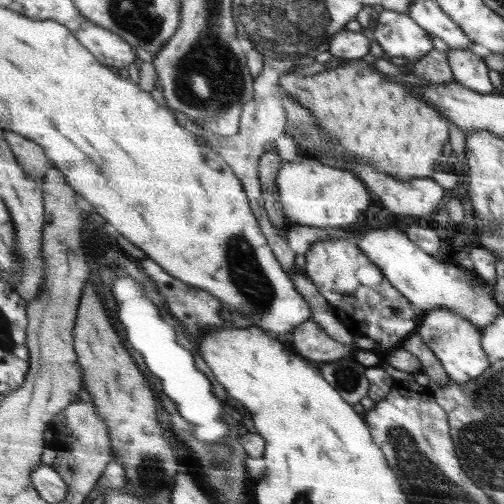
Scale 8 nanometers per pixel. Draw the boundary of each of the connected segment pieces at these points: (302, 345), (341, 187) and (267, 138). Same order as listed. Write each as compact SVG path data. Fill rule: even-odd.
M312 320L300 324L295 330L292 330L291 336L293 336L293 340L290 345L294 353L317 365L348 357L350 356L350 350L353 348L353 345L348 346L347 344L342 344L334 340L331 336L328 336L327 333Z
M318 157L280 163L276 172L276 187L280 202L279 213L287 219L289 225L318 228L336 228L348 224L354 226L354 222L358 222L354 218L370 204L370 194L362 179L358 180L352 171L326 163Z
M264 56L263 70L254 79L254 95L250 103L244 104L242 114L240 114L240 132L238 135L223 136L220 144L214 144L214 150L228 163L231 164L235 174L240 178L247 196L250 198L250 206L252 213L258 218L259 225L267 237L268 244L274 250L275 256L279 259L279 263L287 272L293 272L293 268L297 268L294 263L296 252L294 252L287 243L285 236L277 233L277 228L270 223L266 204L263 200L263 192L258 176L258 162L260 157L266 153L266 146L278 140L279 136L287 133L287 114L281 99L281 87L279 87L279 78L292 68L292 64L296 62L294 59L268 58Z

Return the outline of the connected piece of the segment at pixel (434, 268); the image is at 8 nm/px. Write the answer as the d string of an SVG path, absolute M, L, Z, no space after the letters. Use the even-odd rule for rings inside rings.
M396 227L362 230L357 233L355 242L379 266L384 278L407 297L411 304L416 304L422 310L437 310L441 306L455 310L482 333L497 319L500 310L496 308L490 292L486 292L486 286L478 286L474 271L467 271L450 259L435 259L431 253L424 252L415 241L404 236L402 230Z

